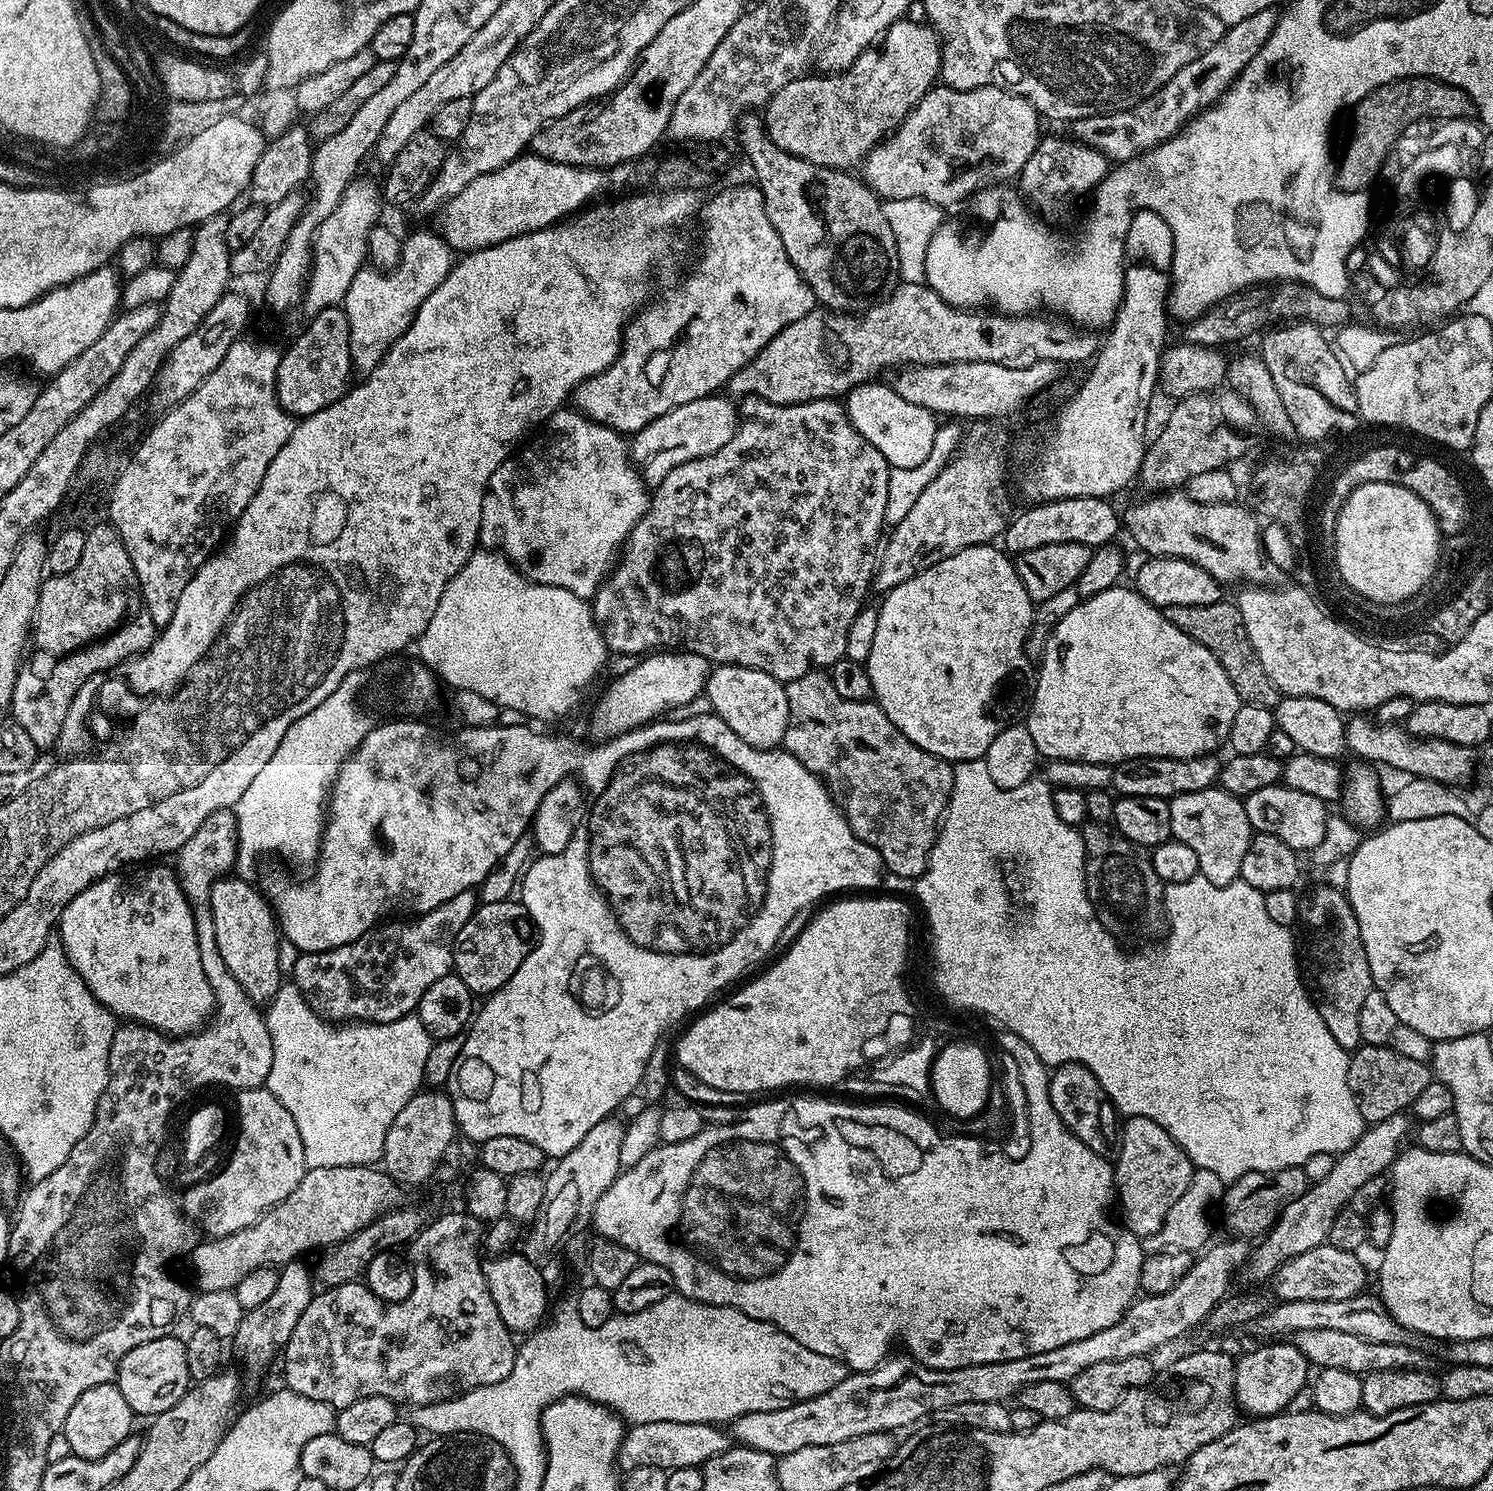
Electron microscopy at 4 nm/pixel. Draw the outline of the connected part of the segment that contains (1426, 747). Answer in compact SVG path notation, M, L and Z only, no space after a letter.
M1356 714L1345 723L1344 743L1349 753L1373 765L1385 764L1396 772L1406 773L1409 777L1432 779L1434 782L1449 786L1468 784L1476 772L1476 756L1471 747L1457 744L1455 740L1417 738L1408 733L1407 727L1400 724L1381 724L1372 718Z

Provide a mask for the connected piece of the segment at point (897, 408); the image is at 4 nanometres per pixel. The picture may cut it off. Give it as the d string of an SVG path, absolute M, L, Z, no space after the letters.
M880 380L858 384L844 398L848 421L860 436L884 458L891 469L914 469L930 456L939 423L935 413L902 398L889 383Z

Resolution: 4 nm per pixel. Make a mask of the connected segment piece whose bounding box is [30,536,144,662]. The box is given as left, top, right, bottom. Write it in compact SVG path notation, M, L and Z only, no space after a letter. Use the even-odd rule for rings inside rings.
M114 536L112 542L90 542L86 538L86 546L82 550L82 559L78 566L70 570L70 574L61 576L49 575L40 588L40 597L36 607L36 618L32 621L30 638L38 638L38 642L46 648L56 650L54 656L70 656L78 662L78 654L84 654L104 642L112 640L122 632L122 618L132 612L132 606L144 606L140 597L140 583L134 574L134 562L130 562L130 554L126 554L126 546L120 536ZM60 632L80 632L78 636L60 638L60 644L48 644L52 636L60 636Z

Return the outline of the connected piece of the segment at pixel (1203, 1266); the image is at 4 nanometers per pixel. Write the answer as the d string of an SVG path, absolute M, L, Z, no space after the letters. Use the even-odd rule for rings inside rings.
M1228 1238L1225 1244L1215 1244L1193 1259L1192 1269L1184 1275L1182 1282L1178 1282L1178 1286L1166 1290L1166 1294L1141 1295L1132 1301L1126 1314L1122 1314L1114 1326L1106 1326L1106 1330L1098 1330L1098 1334L1090 1334L1090 1338L1078 1338L1078 1342L1066 1342L1066 1346L1058 1346L1058 1350L1046 1350L1042 1354L1014 1358L1010 1362L962 1366L954 1370L927 1368L907 1355L893 1355L881 1360L877 1368L852 1372L846 1379L840 1380L838 1386L830 1386L826 1394L810 1396L797 1404L784 1404L782 1410L740 1415L731 1421L731 1439L737 1445L769 1452L779 1458L794 1454L794 1450L802 1450L802 1446L830 1446L862 1434L892 1434L895 1428L911 1429L923 1421L920 1420L923 1416L931 1417L938 1410L950 1406L962 1406L962 1402L1008 1402L1011 1396L1013 1399L1034 1382L1068 1384L1082 1374L1082 1370L1097 1362L1119 1362L1122 1358L1155 1353L1155 1348L1186 1335L1199 1324L1201 1327L1207 1321L1210 1310L1214 1310L1214 1306L1229 1295L1232 1275L1243 1269L1250 1252L1247 1247L1244 1249L1245 1241L1240 1238Z

